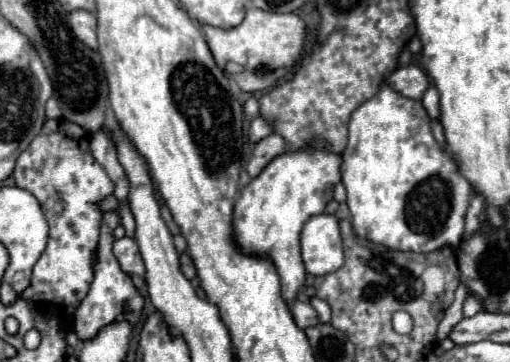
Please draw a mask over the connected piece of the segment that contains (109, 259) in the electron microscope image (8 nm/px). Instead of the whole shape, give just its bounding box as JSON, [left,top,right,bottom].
[75,211,143,341]

